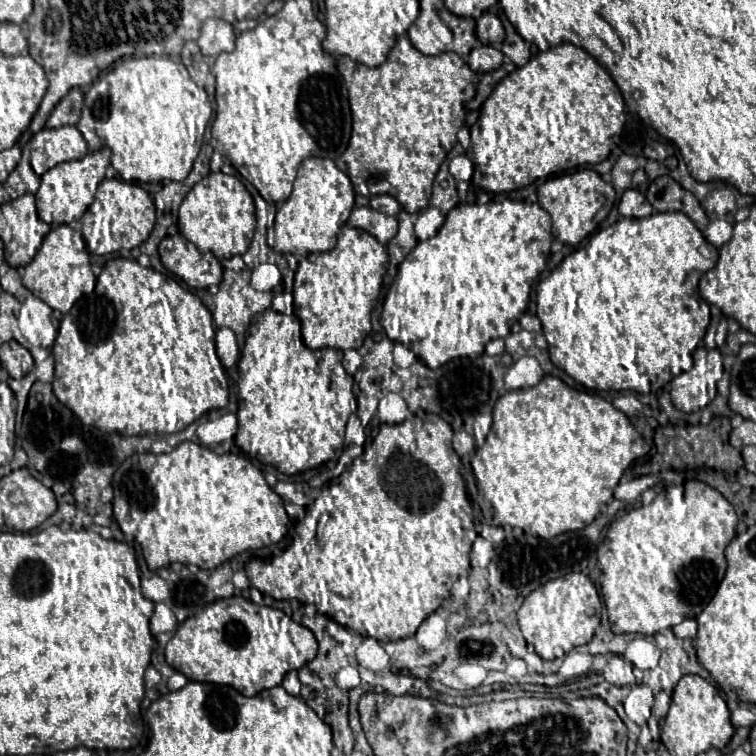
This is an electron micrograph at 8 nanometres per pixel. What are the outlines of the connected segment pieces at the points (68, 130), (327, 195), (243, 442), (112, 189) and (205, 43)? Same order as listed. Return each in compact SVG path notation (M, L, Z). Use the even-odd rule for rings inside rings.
M76 126L42 128L32 134L30 142L30 164L38 176L54 168L60 162L78 160L88 154L86 140Z
M308 158L300 164L290 198L276 212L273 249L280 254L328 252L336 244L340 228L354 208L354 188L350 178L330 158Z
M268 308L266 312L262 312L258 316L258 320L254 320L246 332L246 344L242 348L242 356L240 356L240 362L237 364L238 370L240 370L240 382L238 382L238 396L242 398L240 404L238 404L238 430L236 432L236 444L240 446L240 450L250 458L256 458L260 462L266 462L266 464L272 464L276 466L280 472L284 472L285 475L294 476L298 472L304 472L304 470L310 470L310 468L316 468L318 464L324 464L328 460L334 458L336 454L336 442L340 438L340 446L342 446L342 440L344 440L344 428L346 428L346 422L350 418L350 414L357 410L357 399L355 394L352 394L352 384L354 384L354 378L342 368L342 354L338 350L332 350L332 348L322 348L322 350L310 350L304 340L302 340L302 334L300 334L300 320L296 316L286 316L286 314L280 314L272 308Z
M106 178L100 182L94 202L80 218L82 236L92 254L130 250L148 238L154 224L156 224L156 208L148 192L144 192L140 186L132 182L124 182L118 178L112 178L112 180Z
M206 20L200 30L200 38L196 40L200 52L204 56L218 56L220 52L234 50L234 30L224 20Z

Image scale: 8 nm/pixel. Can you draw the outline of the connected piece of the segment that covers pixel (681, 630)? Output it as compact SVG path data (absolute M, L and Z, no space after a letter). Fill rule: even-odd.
M686 618L678 626L674 626L672 630L674 630L674 634L678 638L694 638L696 636L696 620L694 618Z

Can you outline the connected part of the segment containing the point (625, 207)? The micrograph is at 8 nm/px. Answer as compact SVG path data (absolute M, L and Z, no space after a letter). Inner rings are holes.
M630 188L620 198L618 212L622 216L630 216L630 218L644 218L644 216L650 216L652 214L652 208L650 208L648 200L638 190L632 190Z

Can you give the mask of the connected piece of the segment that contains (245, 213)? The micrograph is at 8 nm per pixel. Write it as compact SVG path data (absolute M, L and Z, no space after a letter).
M210 172L202 178L182 200L178 211L180 232L196 244L202 252L212 252L218 260L232 258L234 254L244 254L252 240L256 226L254 218L254 200L244 184L233 175L222 172Z

